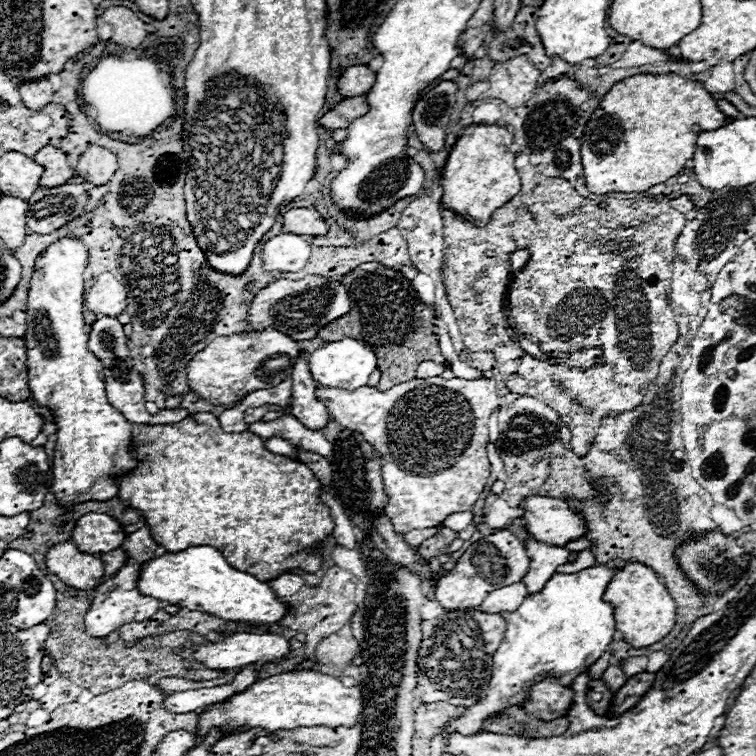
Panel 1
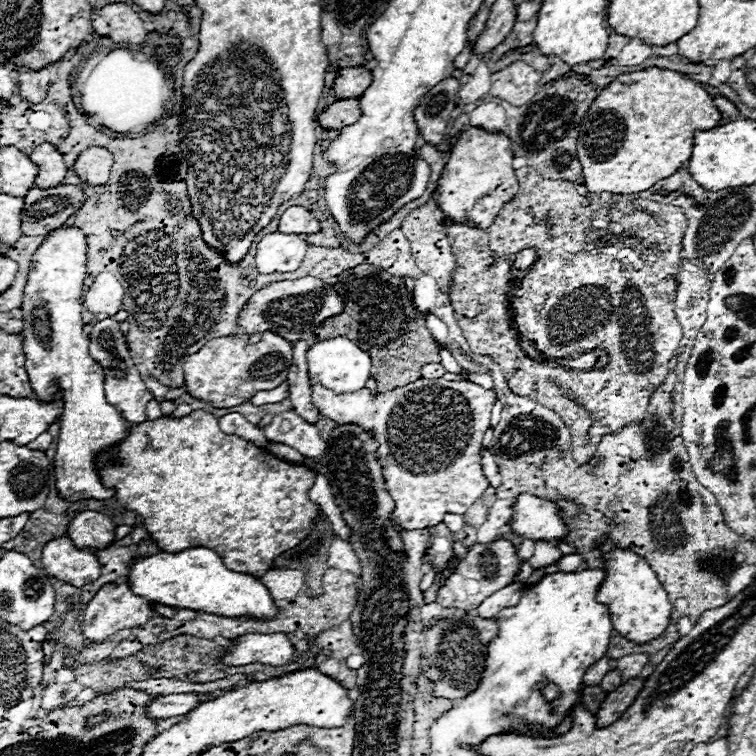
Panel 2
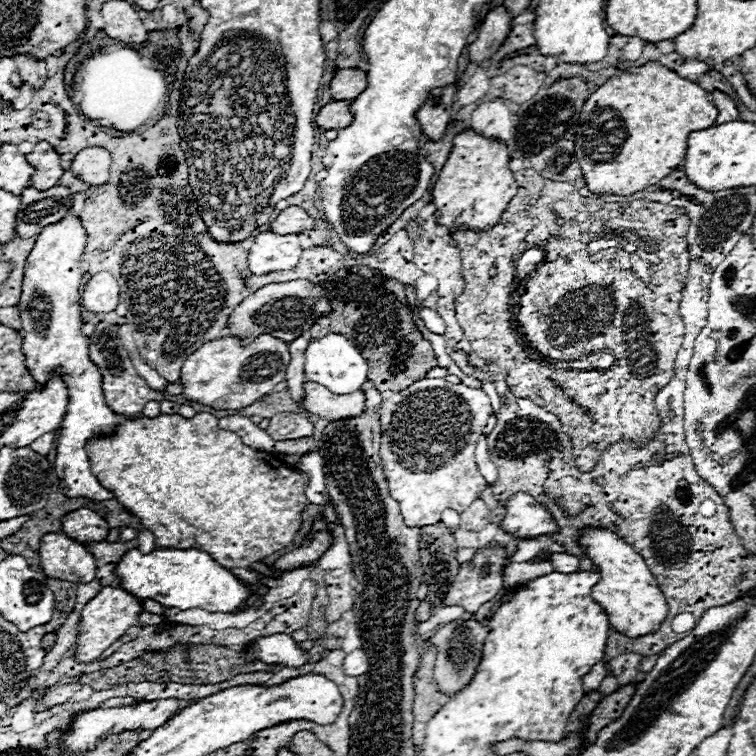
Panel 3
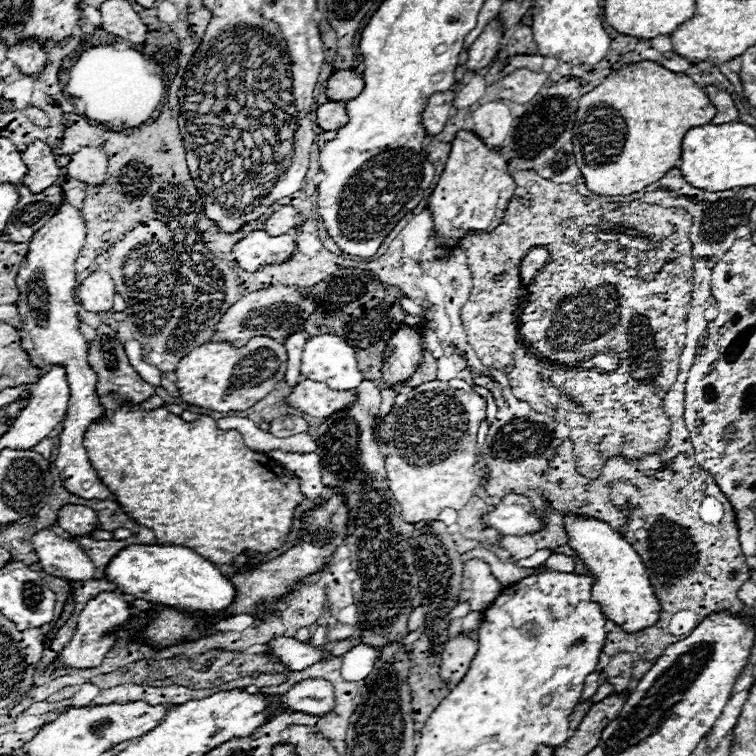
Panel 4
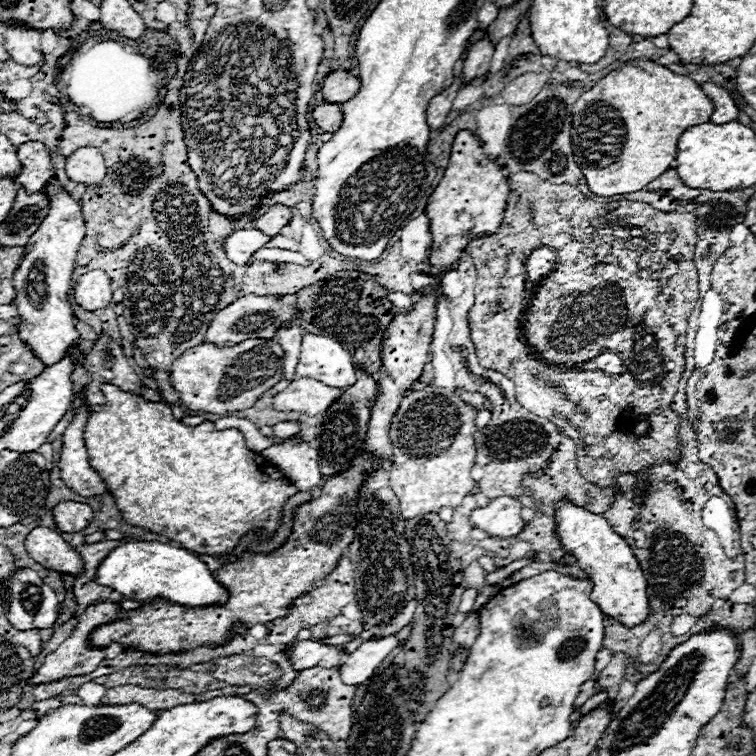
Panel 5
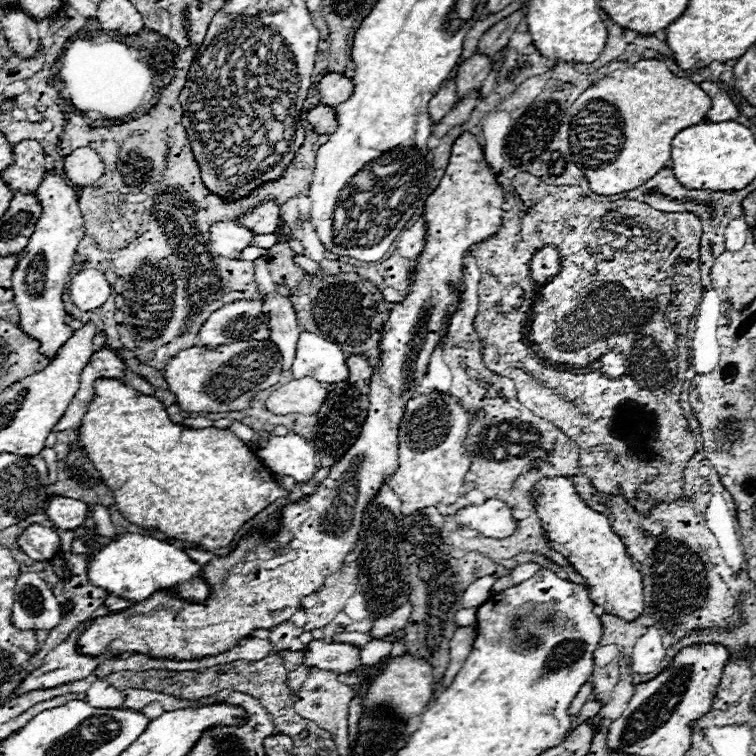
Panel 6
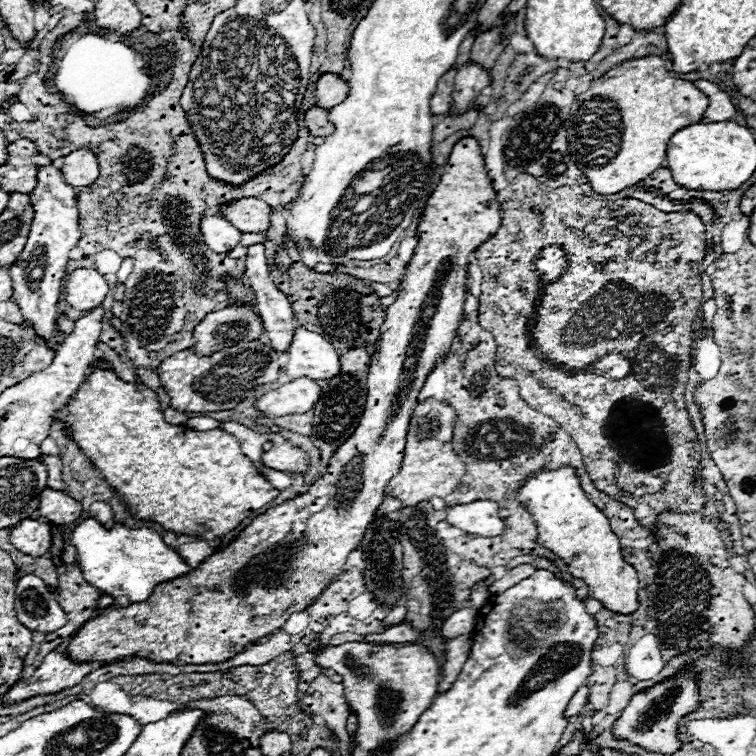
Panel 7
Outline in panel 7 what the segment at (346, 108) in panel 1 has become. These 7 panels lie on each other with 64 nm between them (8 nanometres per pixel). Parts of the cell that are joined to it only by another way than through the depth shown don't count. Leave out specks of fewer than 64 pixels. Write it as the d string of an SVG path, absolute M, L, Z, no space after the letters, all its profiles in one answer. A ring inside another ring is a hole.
M318 106L304 112L304 124L310 136L328 136L334 132L334 124L328 122L328 112Z

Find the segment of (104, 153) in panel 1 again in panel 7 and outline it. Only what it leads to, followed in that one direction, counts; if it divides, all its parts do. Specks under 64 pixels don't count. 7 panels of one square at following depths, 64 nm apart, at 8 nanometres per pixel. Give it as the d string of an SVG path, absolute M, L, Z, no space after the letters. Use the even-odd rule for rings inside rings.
M74 150L68 156L64 156L64 166L60 168L66 184L74 188L82 188L88 184L94 184L94 180L100 174L100 166L96 156L90 150Z

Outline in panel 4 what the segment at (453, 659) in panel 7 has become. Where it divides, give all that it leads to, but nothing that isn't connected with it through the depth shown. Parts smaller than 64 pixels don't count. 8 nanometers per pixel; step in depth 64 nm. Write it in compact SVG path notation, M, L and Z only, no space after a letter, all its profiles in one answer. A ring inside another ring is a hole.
M470 612L468 616L464 616L464 622L462 622L462 628L460 628L460 634L472 634L472 632L476 632L480 620L482 620L482 612Z

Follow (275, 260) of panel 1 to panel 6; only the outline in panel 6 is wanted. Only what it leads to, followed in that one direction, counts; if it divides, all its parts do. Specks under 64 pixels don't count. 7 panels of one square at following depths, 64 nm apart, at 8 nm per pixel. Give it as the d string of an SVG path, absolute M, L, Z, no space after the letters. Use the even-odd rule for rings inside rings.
M214 222L210 230L210 240L214 252L220 252L220 256L236 258L244 248L250 246L254 232L238 226L236 222Z

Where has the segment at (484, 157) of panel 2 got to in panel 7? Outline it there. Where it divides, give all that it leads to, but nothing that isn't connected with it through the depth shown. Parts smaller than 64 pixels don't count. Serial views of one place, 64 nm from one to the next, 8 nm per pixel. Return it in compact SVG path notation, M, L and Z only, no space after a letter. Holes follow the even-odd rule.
M464 138L452 148L444 174L436 190L430 194L416 228L420 238L418 246L404 272L404 280L400 284L402 290L398 290L394 304L386 310L376 350L370 356L366 384L368 394L356 432L332 454L326 472L308 488L308 492L298 494L296 498L286 500L284 504L254 518L254 522L248 524L236 540L232 540L224 550L208 556L190 576L180 576L156 586L144 602L136 602L126 608L108 606L94 620L88 620L66 646L66 654L72 662L110 664L112 660L122 660L126 656L140 656L152 662L172 662L176 666L224 662L244 652L256 640L272 636L294 612L306 610L334 576L346 570L350 552L354 552L362 542L368 524L374 520L374 514L382 504L390 478L396 476L402 466L406 434L412 412L418 404L418 392L438 360L448 356L452 346L460 342L460 326L466 320L464 304L468 298L468 256L484 240L496 234L498 226L500 204L488 178L482 150L474 138Z

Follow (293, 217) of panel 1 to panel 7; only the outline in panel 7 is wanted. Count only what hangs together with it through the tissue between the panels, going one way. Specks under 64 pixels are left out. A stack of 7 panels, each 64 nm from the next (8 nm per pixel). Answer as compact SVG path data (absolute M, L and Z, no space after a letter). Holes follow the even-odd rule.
M240 198L224 204L220 214L240 232L264 232L270 226L270 206L258 198Z

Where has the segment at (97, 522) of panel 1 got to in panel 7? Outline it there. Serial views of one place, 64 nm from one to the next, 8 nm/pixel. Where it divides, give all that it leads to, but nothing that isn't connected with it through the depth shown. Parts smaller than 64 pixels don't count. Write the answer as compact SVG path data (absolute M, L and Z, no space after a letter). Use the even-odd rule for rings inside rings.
M46 486L44 492L40 492L40 504L36 514L46 516L52 524L68 526L80 518L80 512L82 506L74 498L66 496L64 492L54 490L50 486Z

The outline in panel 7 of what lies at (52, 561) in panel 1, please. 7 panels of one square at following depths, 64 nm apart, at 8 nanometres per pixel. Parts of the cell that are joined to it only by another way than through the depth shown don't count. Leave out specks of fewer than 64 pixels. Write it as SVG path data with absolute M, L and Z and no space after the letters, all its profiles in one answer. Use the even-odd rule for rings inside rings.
M24 518L16 526L12 526L10 542L14 544L14 548L18 548L24 554L40 556L50 548L50 542L52 542L50 524L42 524L38 520Z

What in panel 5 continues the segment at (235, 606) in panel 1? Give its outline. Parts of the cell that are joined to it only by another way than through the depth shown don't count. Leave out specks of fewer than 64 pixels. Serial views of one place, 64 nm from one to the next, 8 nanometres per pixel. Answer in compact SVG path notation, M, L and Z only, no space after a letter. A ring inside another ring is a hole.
M128 540L116 546L96 568L98 584L130 598L150 602L158 596L182 606L210 606L228 600L228 592L214 580L208 566L190 550L156 540Z

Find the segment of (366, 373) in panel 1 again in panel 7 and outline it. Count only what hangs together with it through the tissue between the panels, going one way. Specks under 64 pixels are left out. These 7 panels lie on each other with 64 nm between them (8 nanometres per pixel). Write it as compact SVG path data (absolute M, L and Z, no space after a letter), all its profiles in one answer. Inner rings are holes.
M304 326L294 328L294 340L286 354L286 374L292 380L302 376L312 380L324 380L340 374L340 358L336 348L320 334L310 332Z

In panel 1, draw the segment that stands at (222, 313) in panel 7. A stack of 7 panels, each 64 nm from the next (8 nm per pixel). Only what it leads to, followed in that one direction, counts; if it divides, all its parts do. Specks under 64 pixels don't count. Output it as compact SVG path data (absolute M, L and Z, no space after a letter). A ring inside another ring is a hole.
M306 276L302 280L274 280L272 284L268 284L266 288L262 288L258 292L258 296L254 298L250 310L248 310L248 316L246 316L246 322L248 322L248 330L250 332L262 332L264 328L276 328L278 332L284 332L286 336L292 336L296 342L300 340L312 340L316 338L316 332L324 326L324 324L330 324L332 320L344 316L350 308L350 298L346 294L346 288L340 284L340 282L334 282L334 280L328 280L328 278L322 278L322 276Z

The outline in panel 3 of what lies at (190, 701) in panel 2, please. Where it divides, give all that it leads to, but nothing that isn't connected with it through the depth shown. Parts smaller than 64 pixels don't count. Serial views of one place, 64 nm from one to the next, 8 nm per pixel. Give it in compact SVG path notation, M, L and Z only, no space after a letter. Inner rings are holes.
M168 698L168 700L156 700L156 702L138 702L138 704L120 706L120 708L94 708L94 710L78 712L78 714L74 714L74 720L72 720L72 726L70 726L68 732L54 730L46 736L46 742L58 744L64 750L70 750L72 754L80 754L80 752L86 752L86 750L94 750L96 742L100 738L106 738L106 736L112 736L112 734L120 734L120 732L126 732L126 730L154 730L154 728L162 726L180 708L182 708L180 700Z

